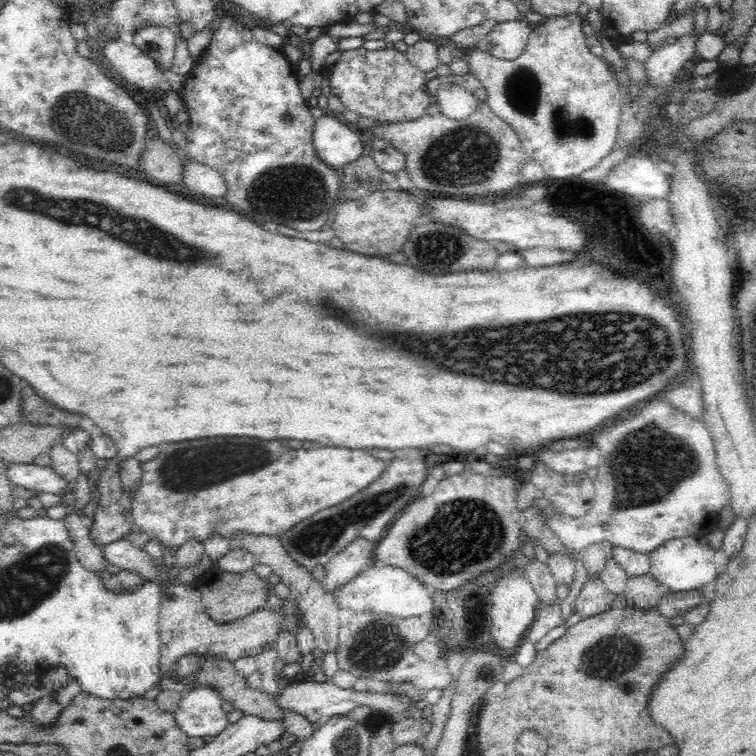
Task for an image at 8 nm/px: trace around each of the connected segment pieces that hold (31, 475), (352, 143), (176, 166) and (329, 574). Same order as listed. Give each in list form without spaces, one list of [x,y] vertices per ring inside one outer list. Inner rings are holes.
[[[7,463],[7,478],[11,486],[22,486],[28,490],[62,494],[70,492],[73,485],[58,475],[50,466]]]
[[[328,112],[316,119],[314,151],[324,165],[340,172],[346,164],[358,160],[364,154],[359,130],[351,124],[342,124]]]
[[[162,139],[146,141],[144,154],[140,158],[140,166],[150,176],[150,180],[160,186],[184,182],[181,179],[184,162]]]
[[[357,536],[325,564],[326,576],[324,576],[323,587],[333,593],[336,587],[350,582],[350,579],[364,569],[373,566],[373,550],[373,543],[362,536]]]

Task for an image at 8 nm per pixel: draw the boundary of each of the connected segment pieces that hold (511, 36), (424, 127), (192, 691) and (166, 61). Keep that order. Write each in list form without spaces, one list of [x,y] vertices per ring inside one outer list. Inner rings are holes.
[[[526,20],[497,23],[476,47],[500,60],[516,60],[524,54],[532,24]]]
[[[452,73],[447,76],[438,75],[426,81],[425,87],[431,97],[431,103],[427,106],[421,118],[408,122],[387,122],[382,123],[382,126],[371,128],[372,134],[376,138],[386,140],[386,143],[394,146],[396,151],[404,154],[404,157],[406,157],[405,169],[411,176],[414,188],[426,192],[436,192],[436,194],[442,194],[445,197],[466,199],[471,199],[476,195],[484,198],[488,194],[504,195],[514,192],[520,186],[518,174],[520,174],[522,165],[528,161],[527,155],[522,149],[516,131],[506,121],[502,121],[496,115],[496,112],[492,112],[491,108],[485,103],[487,92],[479,80],[473,74],[456,75]],[[444,83],[461,86],[480,100],[480,106],[464,120],[448,119],[442,115],[436,99],[438,87]]]
[[[191,684],[173,712],[176,726],[190,738],[218,736],[229,724],[222,711],[224,701],[216,689]]]
[[[144,26],[134,32],[133,44],[162,70],[170,70],[176,50],[176,34],[165,26]]]

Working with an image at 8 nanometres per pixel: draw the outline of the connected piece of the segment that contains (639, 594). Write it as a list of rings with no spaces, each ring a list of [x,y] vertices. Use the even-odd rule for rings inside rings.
[[[649,573],[629,577],[623,593],[627,607],[634,609],[650,609],[660,604],[660,599],[669,594],[670,590],[654,580]]]

